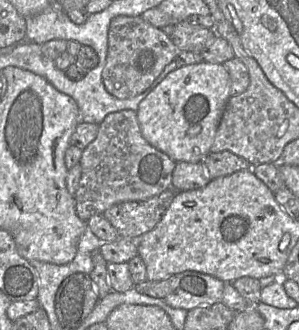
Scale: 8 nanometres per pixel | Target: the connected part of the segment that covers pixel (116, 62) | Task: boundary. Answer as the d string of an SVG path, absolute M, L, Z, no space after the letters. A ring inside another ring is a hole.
M117 16L109 27L108 53L102 71L105 89L119 99L133 98L146 90L180 50L162 29L141 16Z

